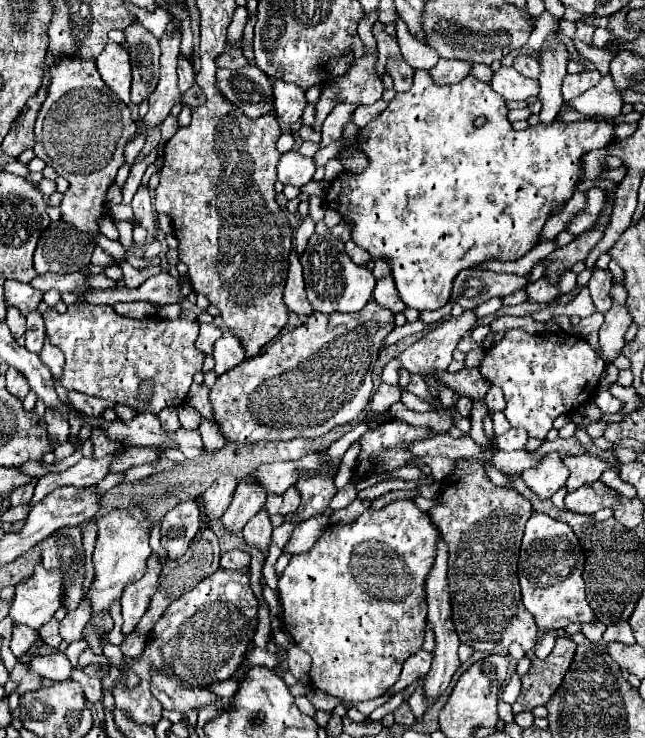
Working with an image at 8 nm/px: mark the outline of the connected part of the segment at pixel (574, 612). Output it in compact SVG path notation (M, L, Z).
M534 512L526 522L520 560L518 560L518 578L524 608L534 616L540 630L560 630L576 622L594 622L596 616L586 602L584 594L584 554L578 546L578 538L564 522L550 518L548 514Z

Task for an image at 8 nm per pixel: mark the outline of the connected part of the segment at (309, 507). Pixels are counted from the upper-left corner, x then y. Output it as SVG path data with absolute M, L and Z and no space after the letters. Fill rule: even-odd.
M330 476L300 478L296 486L302 494L302 502L292 516L284 516L284 520L292 522L292 524L298 524L298 522L308 520L308 518L318 516L318 514L324 514L332 496L338 492L334 486L334 480Z

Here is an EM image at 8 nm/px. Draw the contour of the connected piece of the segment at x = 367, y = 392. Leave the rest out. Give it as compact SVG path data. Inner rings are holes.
M370 300L358 314L342 314L342 312L320 314L320 312L314 312L308 318L308 322L304 322L296 330L284 334L282 338L278 338L272 346L268 346L266 352L262 352L262 354L258 354L254 358L248 358L246 362L242 362L242 366L236 366L236 368L228 370L226 374L218 376L218 380L216 380L216 384L212 386L212 392L210 392L210 402L214 406L214 420L220 424L222 434L228 440L242 442L242 444L252 444L252 442L262 442L262 440L290 440L290 438L298 438L298 436L318 438L318 436L330 432L332 428L336 428L336 426L342 426L342 424L348 424L348 422L356 420L360 416L360 412L366 408L366 404L368 404L368 400L372 396L372 368L374 368L374 364L378 360L378 354L382 350L382 342L392 332L392 328L394 328L394 314L390 310L384 310L374 300ZM286 396L294 396L292 406L284 406Z

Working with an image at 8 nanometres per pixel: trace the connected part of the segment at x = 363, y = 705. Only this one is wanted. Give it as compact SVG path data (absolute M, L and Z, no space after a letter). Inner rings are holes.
M383 695L375 699L359 702L356 704L351 702L344 702L344 705L348 708L354 706L358 708L360 712L362 712L367 716L368 714L370 714L370 712L378 708L378 706L381 706L382 704L386 703L388 700L389 700L389 697L387 695Z

